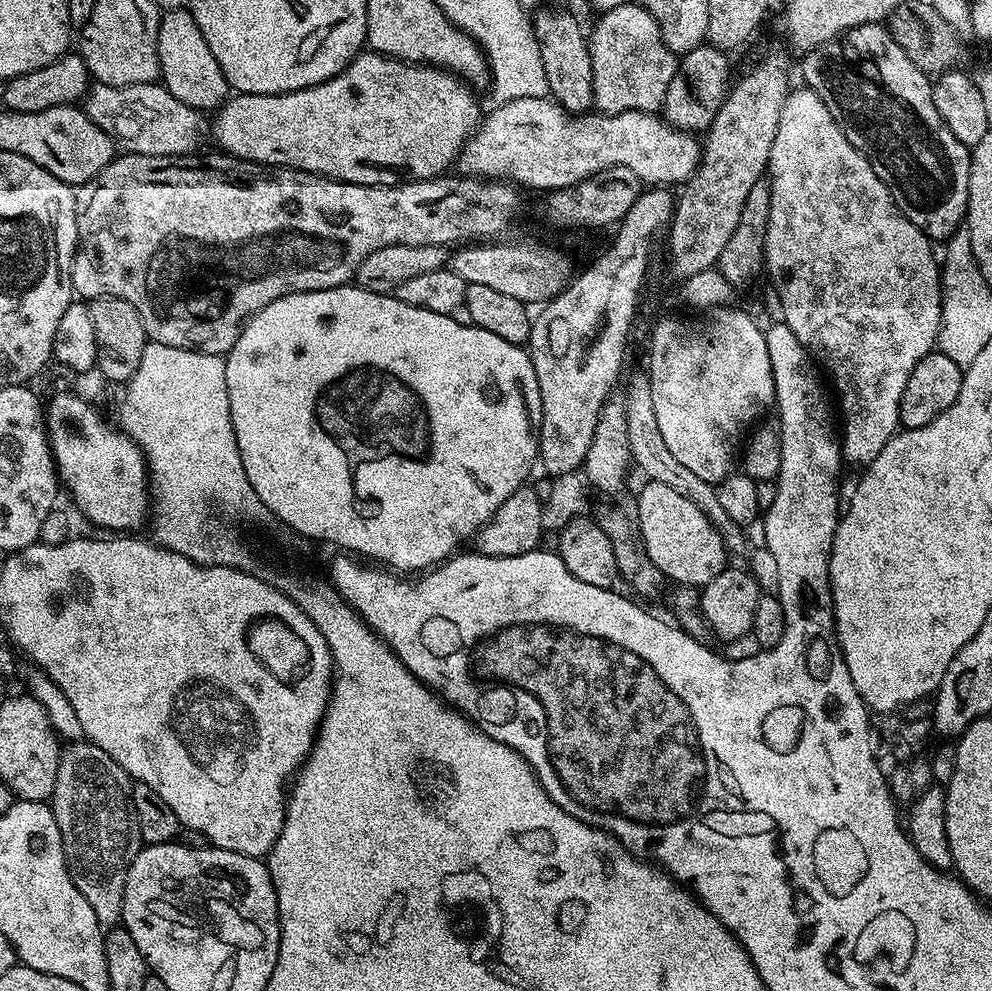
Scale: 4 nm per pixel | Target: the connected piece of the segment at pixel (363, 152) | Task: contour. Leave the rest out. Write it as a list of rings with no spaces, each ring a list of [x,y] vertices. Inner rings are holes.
[[[371,50],[361,51],[359,56],[354,57],[351,62],[348,63],[344,67],[344,69],[338,73],[334,78],[330,78],[324,84],[315,84],[314,86],[310,86],[309,88],[303,88],[302,90],[294,90],[293,92],[280,92],[278,95],[274,94],[246,94],[245,92],[239,94],[229,95],[228,99],[224,101],[223,104],[220,105],[218,111],[215,113],[216,121],[211,121],[210,124],[210,136],[216,139],[216,144],[221,153],[236,156],[239,160],[253,160],[255,164],[267,164],[269,166],[275,166],[278,168],[296,168],[299,172],[313,172],[315,176],[329,176],[331,180],[341,180],[343,184],[361,184],[362,186],[382,186],[383,188],[389,188],[390,186],[394,186],[395,184],[408,184],[412,180],[432,180],[436,176],[443,176],[445,173],[449,171],[448,168],[457,163],[460,158],[460,152],[464,148],[465,144],[468,143],[468,140],[472,136],[473,132],[476,131],[480,126],[480,122],[482,119],[482,111],[480,112],[480,104],[476,101],[477,93],[473,91],[471,87],[465,81],[461,80],[460,77],[454,75],[452,72],[446,72],[442,68],[434,68],[431,66],[425,66],[423,64],[406,64],[402,60],[394,60],[390,56],[384,56],[381,52],[373,52]]]

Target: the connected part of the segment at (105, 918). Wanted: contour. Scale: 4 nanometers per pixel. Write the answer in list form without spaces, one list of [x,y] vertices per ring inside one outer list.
[[[87,739],[69,743],[60,753],[58,778],[54,782],[50,807],[62,834],[64,856],[68,859],[68,872],[72,875],[74,886],[82,890],[82,898],[90,902],[101,926],[116,926],[121,923],[126,874],[130,870],[130,862],[134,862],[142,847],[140,823],[136,817],[136,808],[132,805],[132,786],[133,781],[126,770],[122,770],[122,766],[118,766],[118,762],[114,762],[114,758],[106,754],[106,750]]]

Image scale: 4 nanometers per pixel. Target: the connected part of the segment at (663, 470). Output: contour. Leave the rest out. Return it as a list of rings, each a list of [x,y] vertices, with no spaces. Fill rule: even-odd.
[[[640,372],[640,375],[631,378],[623,401],[626,406],[627,441],[630,442],[632,461],[635,467],[640,468],[648,480],[663,482],[668,486],[673,486],[674,490],[680,494],[685,494],[686,498],[694,502],[710,518],[712,524],[722,534],[724,547],[729,553],[734,556],[742,552],[744,554],[748,548],[743,534],[745,531],[741,525],[736,524],[730,518],[719,503],[715,485],[706,482],[698,474],[691,473],[667,449],[666,442],[662,439],[662,432],[658,427],[658,418],[654,415],[653,391],[650,390],[650,384],[645,373]]]

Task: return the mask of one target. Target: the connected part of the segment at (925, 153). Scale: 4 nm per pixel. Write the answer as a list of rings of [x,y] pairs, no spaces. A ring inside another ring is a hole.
[[[883,23],[860,24],[851,28],[843,36],[813,48],[803,60],[803,83],[826,102],[826,110],[830,110],[849,142],[864,153],[874,174],[882,178],[898,210],[902,210],[904,217],[914,222],[914,226],[918,226],[929,240],[947,241],[965,223],[968,215],[972,153],[969,145],[963,144],[938,114],[929,73],[918,70],[918,66],[910,62],[906,50],[894,42]]]

